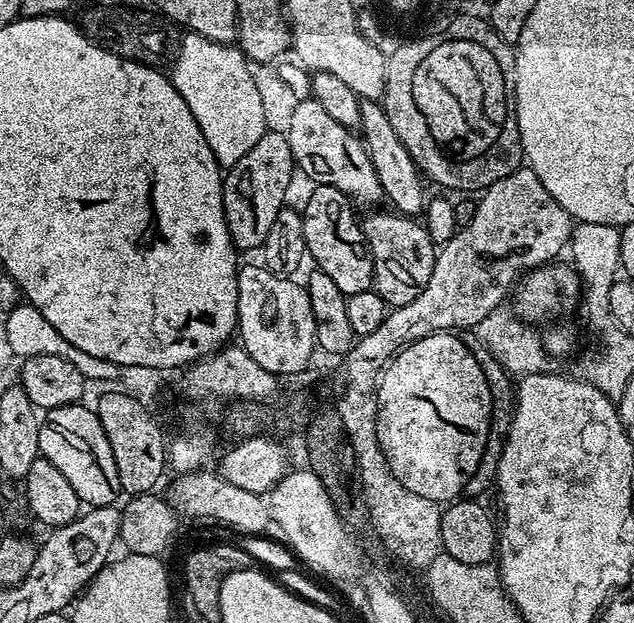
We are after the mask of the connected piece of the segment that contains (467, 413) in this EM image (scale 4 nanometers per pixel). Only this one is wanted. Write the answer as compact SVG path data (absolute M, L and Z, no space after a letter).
M441 332L431 334L417 342L411 342L409 346L399 350L395 358L384 367L378 381L374 386L374 397L376 399L376 431L378 432L378 444L386 456L386 464L390 464L390 472L402 484L402 488L410 488L414 496L422 496L426 500L437 504L448 504L459 499L464 493L464 485L475 474L479 461L482 458L483 449L486 448L488 425L491 422L491 394L487 387L486 377L479 368L478 360L473 354L473 347L463 342L463 337L452 332Z

